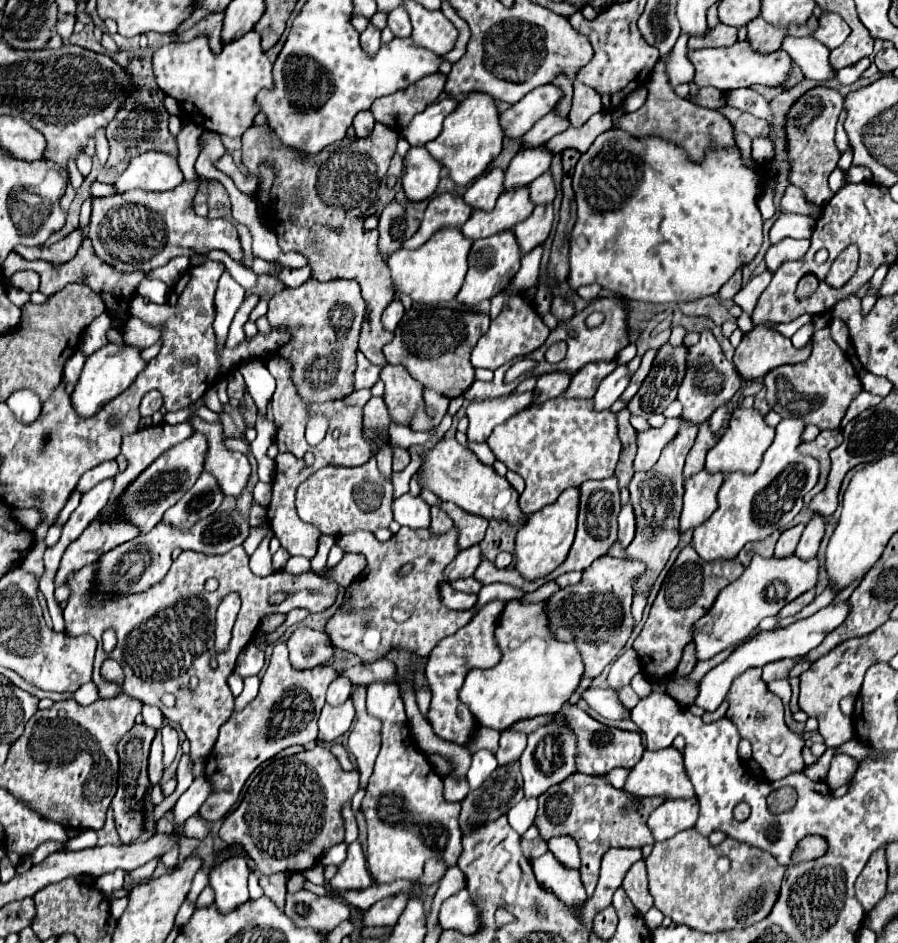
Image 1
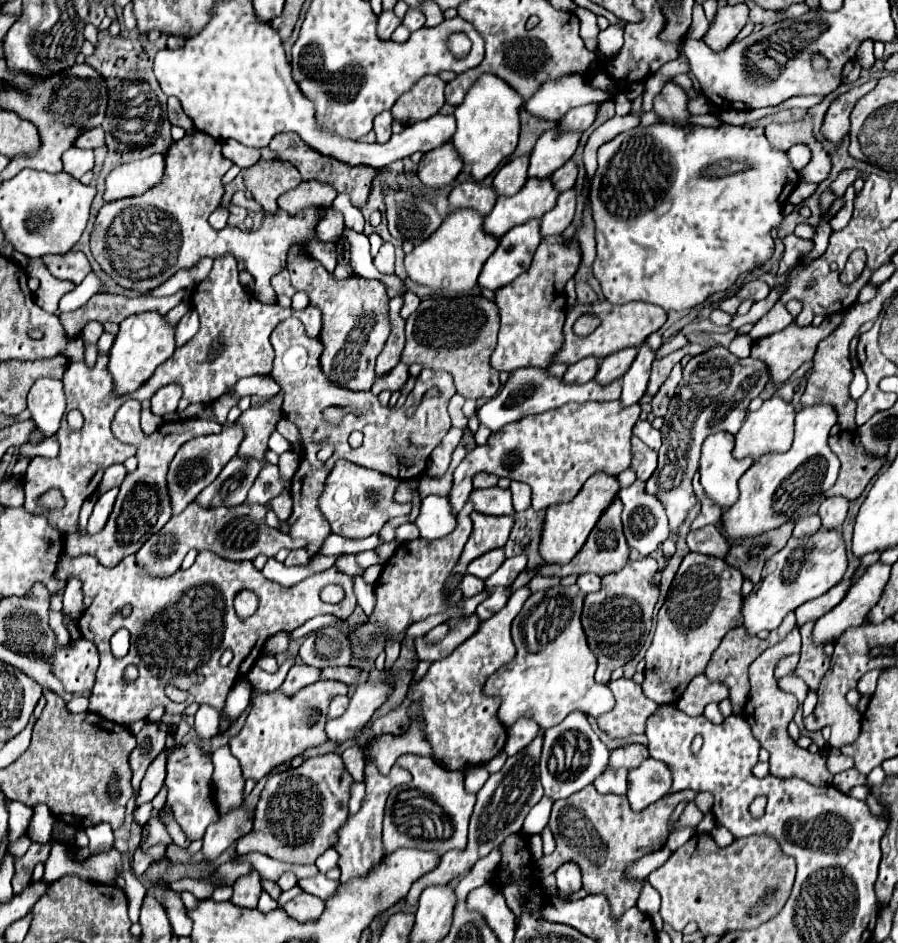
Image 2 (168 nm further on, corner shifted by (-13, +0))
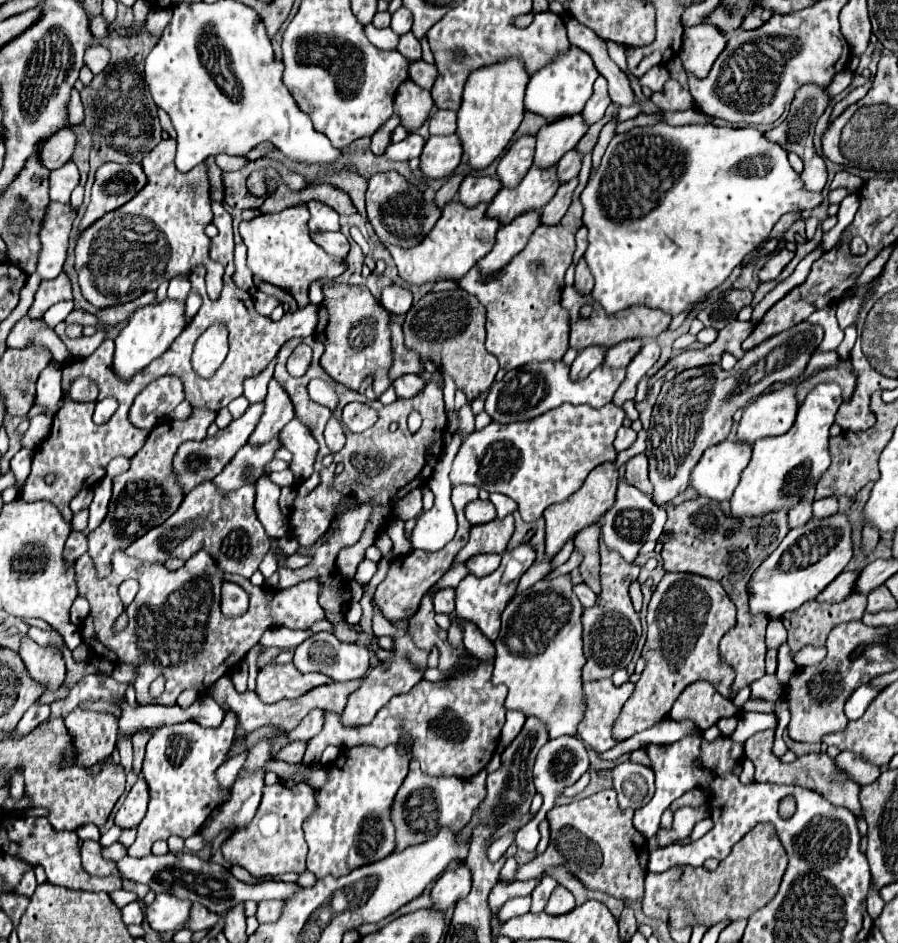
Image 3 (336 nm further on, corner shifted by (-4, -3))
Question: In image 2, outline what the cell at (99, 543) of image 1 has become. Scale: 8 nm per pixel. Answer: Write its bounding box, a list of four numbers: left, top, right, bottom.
[67,399,221,567]

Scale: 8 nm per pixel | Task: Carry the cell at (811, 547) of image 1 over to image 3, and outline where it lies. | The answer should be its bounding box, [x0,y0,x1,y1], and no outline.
[812,496,838,518]

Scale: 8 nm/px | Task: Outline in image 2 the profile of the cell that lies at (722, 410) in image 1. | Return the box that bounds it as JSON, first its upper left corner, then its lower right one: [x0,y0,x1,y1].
[701,433,753,507]

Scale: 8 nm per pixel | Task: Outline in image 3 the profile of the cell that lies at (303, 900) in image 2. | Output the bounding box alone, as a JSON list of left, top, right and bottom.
[256,900,284,922]

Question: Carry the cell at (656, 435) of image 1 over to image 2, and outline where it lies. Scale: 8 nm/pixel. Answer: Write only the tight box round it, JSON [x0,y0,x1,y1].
[633,421,661,451]

